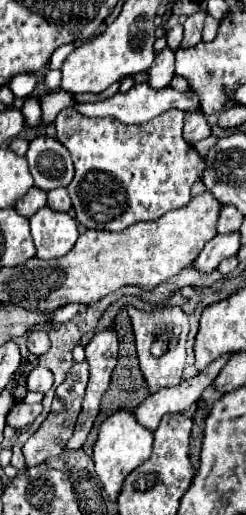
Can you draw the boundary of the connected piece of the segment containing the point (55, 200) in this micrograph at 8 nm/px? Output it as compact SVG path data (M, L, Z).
M62 187L62 189L52 189L48 191L48 207L54 209L54 211L68 211L70 209L70 197L68 197L68 191Z

